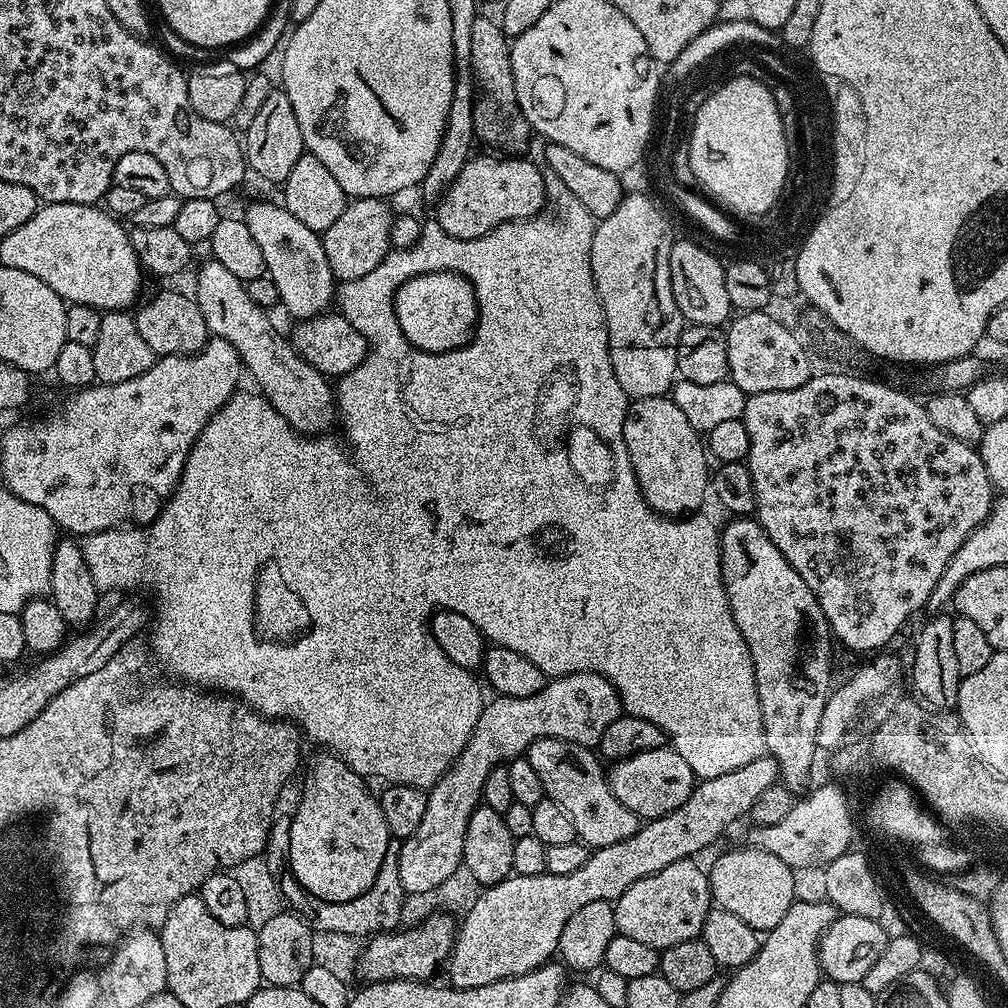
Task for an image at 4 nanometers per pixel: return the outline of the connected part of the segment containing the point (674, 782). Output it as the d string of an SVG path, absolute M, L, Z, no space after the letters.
M670 746L642 750L630 758L617 760L607 769L606 775L614 798L618 798L618 802L622 802L626 810L630 810L644 822L670 814L670 810L678 810L678 806L682 806L682 802L690 798L692 789L698 783L690 766L682 759L682 754L678 754Z

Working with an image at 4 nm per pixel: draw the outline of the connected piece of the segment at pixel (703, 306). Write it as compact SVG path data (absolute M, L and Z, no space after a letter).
M677 239L670 250L670 286L674 290L674 302L678 302L678 310L684 315L688 324L702 326L724 326L729 323L734 309L726 294L725 265L712 252L707 252L700 244L692 240Z

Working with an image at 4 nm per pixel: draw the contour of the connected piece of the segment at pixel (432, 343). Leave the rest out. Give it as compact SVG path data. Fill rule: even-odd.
M428 272L407 277L395 294L395 316L403 336L428 353L452 352L472 340L479 323L477 296L467 277L456 272Z

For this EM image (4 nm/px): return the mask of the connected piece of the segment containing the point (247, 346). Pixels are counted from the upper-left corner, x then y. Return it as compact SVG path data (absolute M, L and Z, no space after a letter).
M208 258L196 272L194 299L198 310L202 310L202 318L206 318L209 333L234 346L247 375L249 372L256 379L264 399L272 403L272 408L286 418L293 430L311 438L327 433L328 427L337 423L336 394L329 377L298 355L291 339L276 329L266 309L250 298L245 281L234 278L222 262Z

